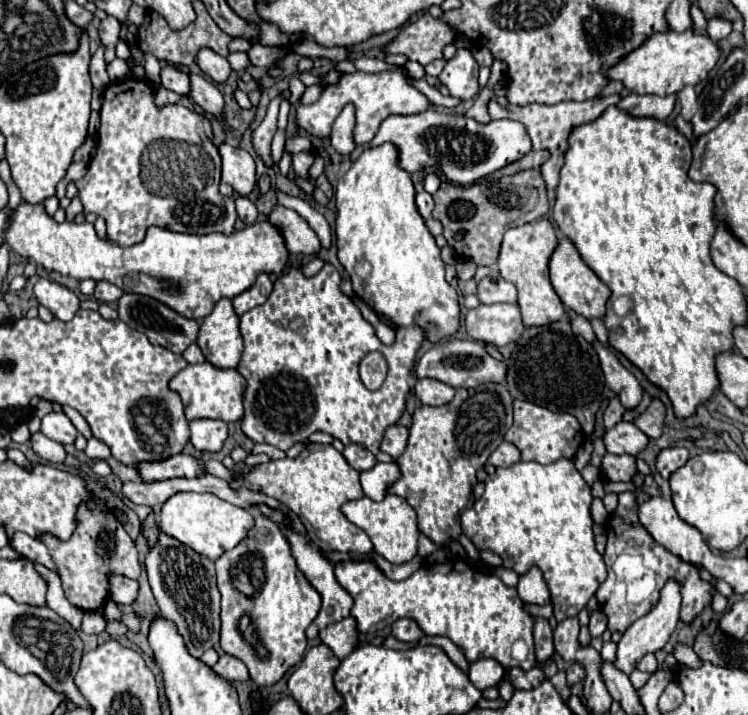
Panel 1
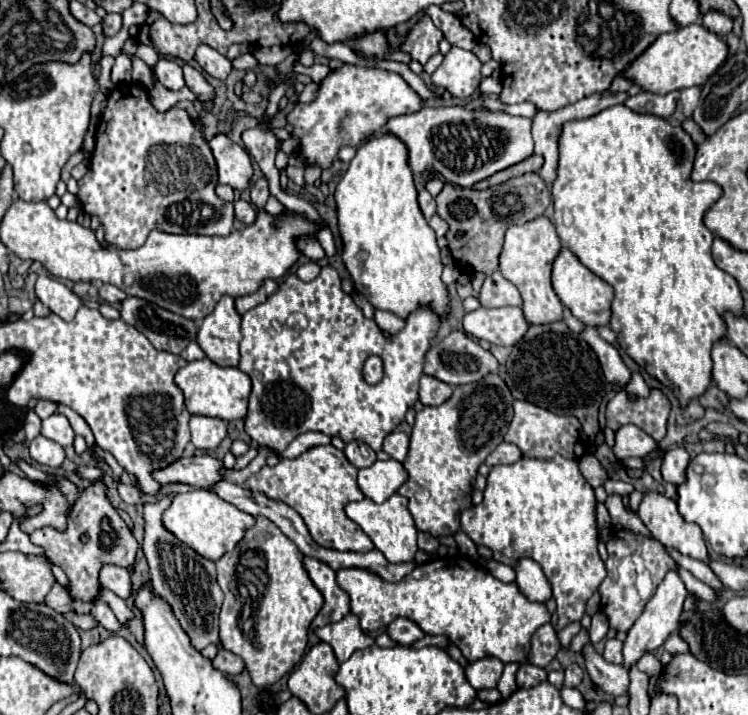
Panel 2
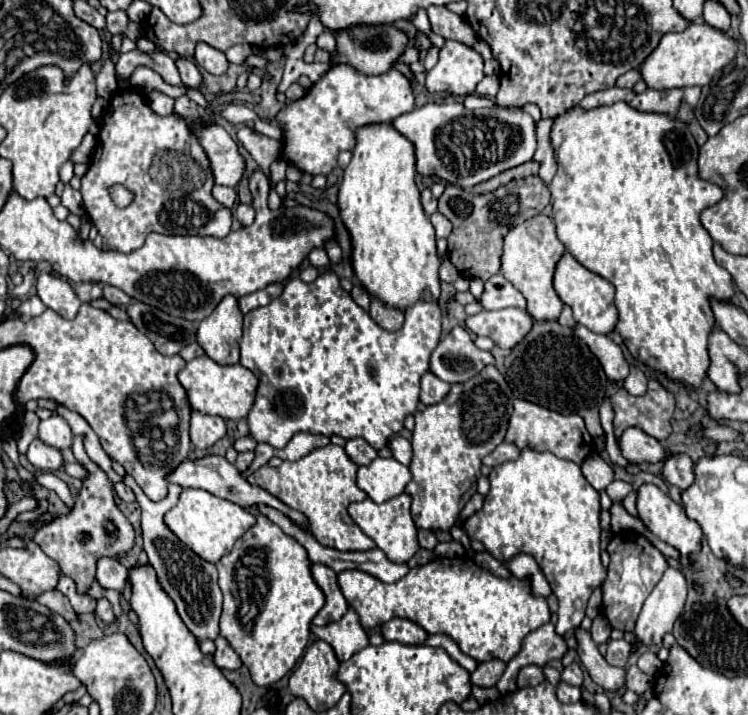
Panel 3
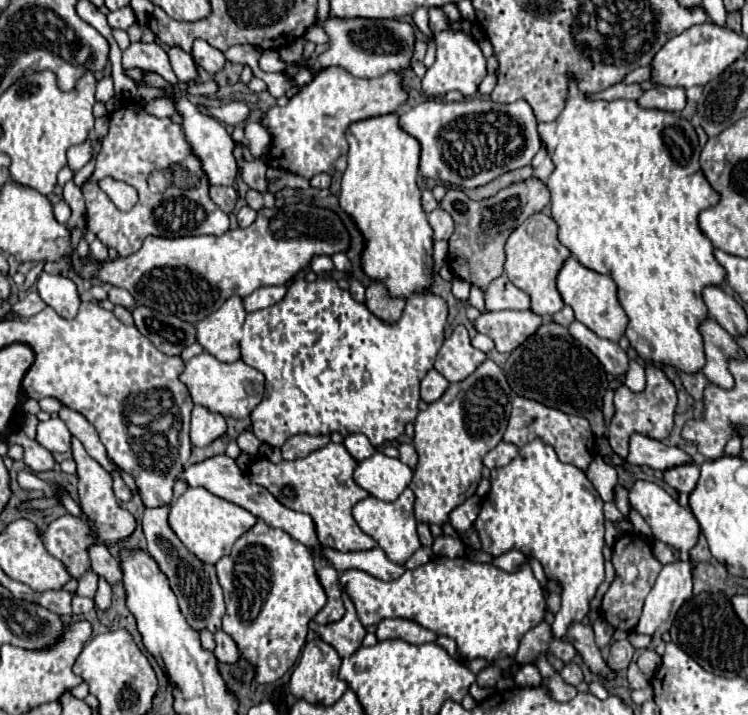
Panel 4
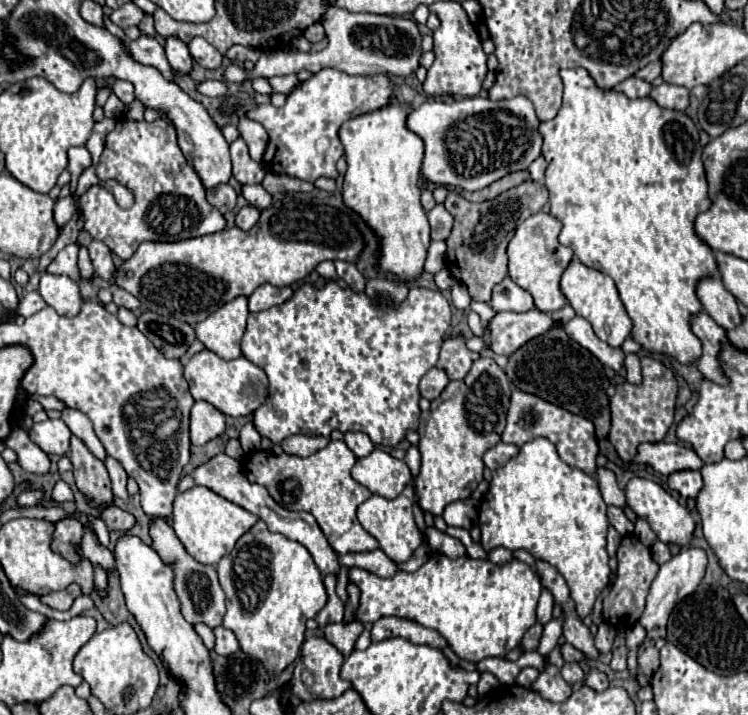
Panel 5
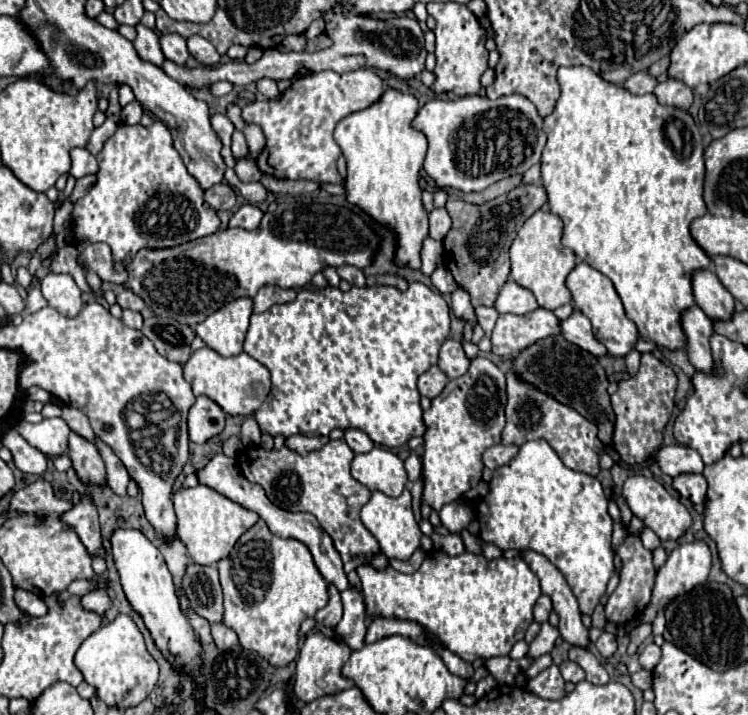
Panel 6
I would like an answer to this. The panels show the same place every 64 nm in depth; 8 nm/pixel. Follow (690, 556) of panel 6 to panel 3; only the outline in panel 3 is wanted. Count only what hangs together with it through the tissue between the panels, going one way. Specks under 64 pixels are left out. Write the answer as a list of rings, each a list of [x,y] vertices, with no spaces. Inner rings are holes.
[[[668,568],[642,606],[634,628],[636,638],[642,640],[646,646],[660,646],[662,636],[666,632],[672,632],[672,626],[684,608],[686,594],[688,582],[682,570]]]

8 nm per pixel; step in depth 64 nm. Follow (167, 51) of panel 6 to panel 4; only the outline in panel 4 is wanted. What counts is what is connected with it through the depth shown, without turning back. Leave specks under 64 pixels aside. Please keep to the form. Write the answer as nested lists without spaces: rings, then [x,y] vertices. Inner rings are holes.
[[[170,46],[168,48],[168,58],[170,58],[170,64],[172,64],[178,80],[188,82],[188,80],[194,80],[198,76],[192,56],[188,52],[184,52],[180,46]]]

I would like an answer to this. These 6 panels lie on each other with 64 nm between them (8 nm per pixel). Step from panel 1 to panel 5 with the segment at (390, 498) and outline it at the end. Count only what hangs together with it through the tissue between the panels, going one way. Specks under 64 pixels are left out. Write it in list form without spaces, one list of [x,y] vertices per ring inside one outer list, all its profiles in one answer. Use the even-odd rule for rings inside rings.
[[[406,486],[404,492],[394,498],[382,498],[378,494],[372,494],[364,504],[358,506],[358,520],[360,524],[378,540],[380,548],[384,550],[384,554],[394,560],[394,562],[406,562],[412,552],[422,544],[422,532],[418,530],[414,516],[412,516],[412,504],[414,504],[414,488]]]

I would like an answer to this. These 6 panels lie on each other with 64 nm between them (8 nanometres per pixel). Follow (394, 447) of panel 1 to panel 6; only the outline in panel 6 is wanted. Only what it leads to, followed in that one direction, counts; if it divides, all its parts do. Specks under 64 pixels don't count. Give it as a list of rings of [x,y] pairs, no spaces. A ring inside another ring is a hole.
[[[412,452],[410,456],[408,456],[408,460],[404,462],[404,466],[406,466],[406,474],[408,474],[408,480],[418,480],[418,474],[420,474],[420,470],[422,470],[422,464],[420,464],[420,456],[416,454],[416,452]]]

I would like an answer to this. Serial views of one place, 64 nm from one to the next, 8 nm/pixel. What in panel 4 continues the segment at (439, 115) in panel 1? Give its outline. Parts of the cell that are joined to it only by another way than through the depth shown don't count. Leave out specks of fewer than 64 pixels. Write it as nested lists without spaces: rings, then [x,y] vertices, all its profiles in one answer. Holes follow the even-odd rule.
[[[430,98],[416,108],[404,110],[400,126],[422,146],[422,176],[458,188],[478,188],[510,170],[524,168],[542,146],[536,132],[536,116],[526,100],[496,104],[488,98],[470,98],[460,102]]]

